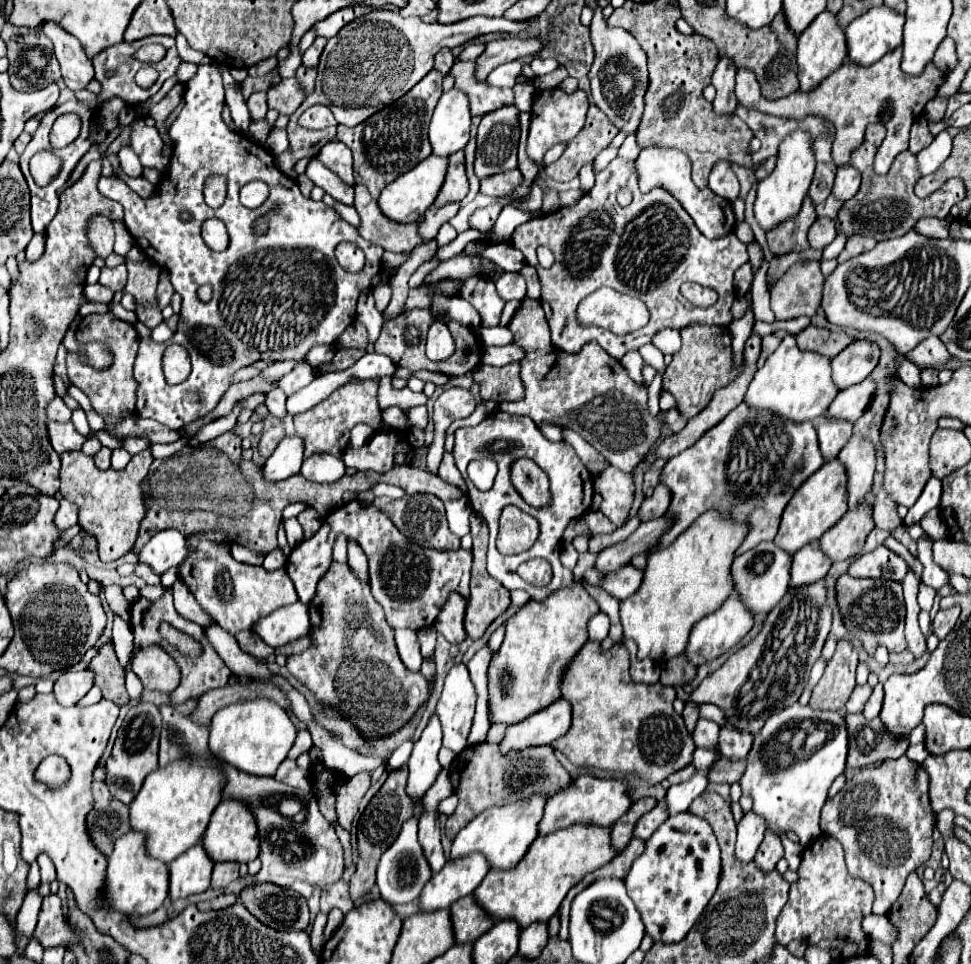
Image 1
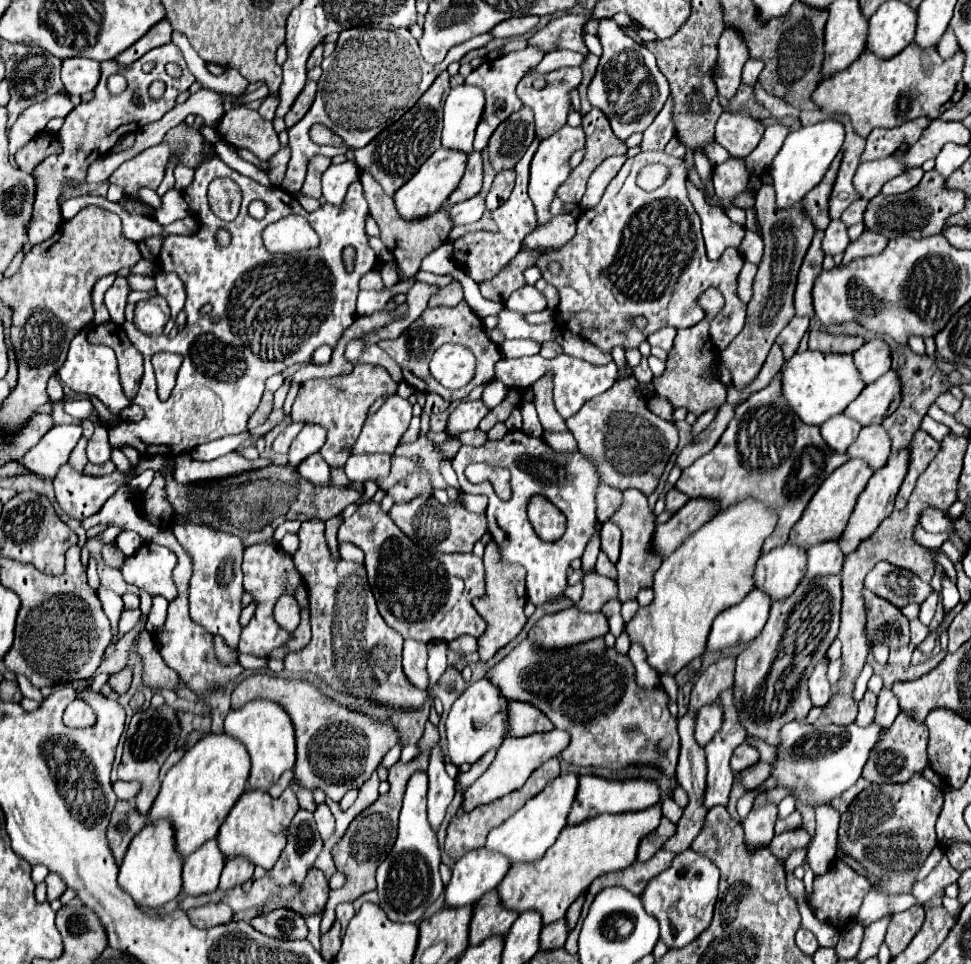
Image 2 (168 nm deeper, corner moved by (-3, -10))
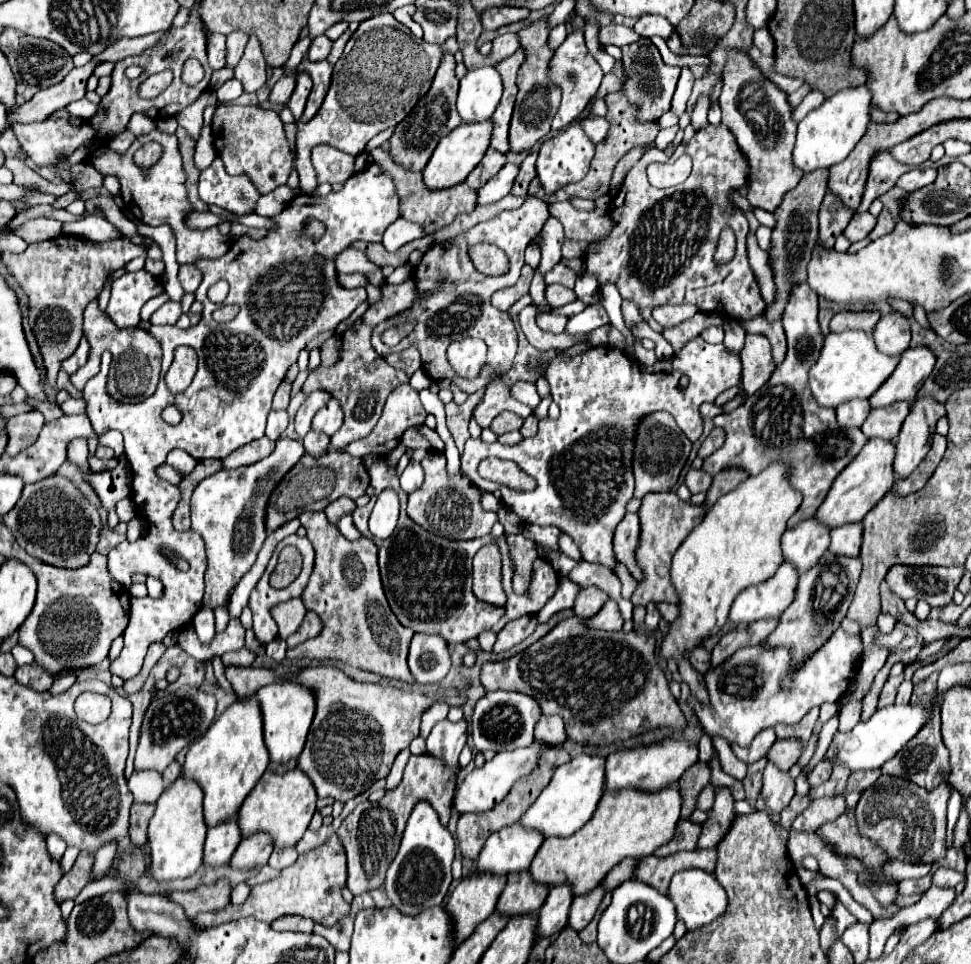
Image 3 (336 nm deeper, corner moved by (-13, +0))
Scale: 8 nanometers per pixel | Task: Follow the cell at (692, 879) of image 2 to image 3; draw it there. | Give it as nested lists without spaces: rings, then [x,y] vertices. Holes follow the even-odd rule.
[[[704,870],[678,872],[670,882],[670,900],[688,930],[710,924],[724,914],[728,904],[718,880]]]

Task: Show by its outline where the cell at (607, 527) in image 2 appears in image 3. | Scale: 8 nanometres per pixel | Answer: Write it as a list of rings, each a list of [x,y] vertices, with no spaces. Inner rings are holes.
[[[628,512],[616,528],[614,554],[616,554],[616,560],[628,568],[628,572],[634,576],[634,580],[642,582],[644,572],[640,572],[638,562],[636,562],[636,546],[638,544],[640,544],[640,520],[638,520],[638,514]]]

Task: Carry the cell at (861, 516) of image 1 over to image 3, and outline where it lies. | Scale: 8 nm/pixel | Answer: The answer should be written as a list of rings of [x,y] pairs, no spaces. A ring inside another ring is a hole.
[[[922,396],[912,402],[896,442],[896,480],[910,476],[912,470],[918,468],[918,462],[924,460],[936,432],[936,422],[942,416],[946,416],[944,404],[936,402],[932,396]]]

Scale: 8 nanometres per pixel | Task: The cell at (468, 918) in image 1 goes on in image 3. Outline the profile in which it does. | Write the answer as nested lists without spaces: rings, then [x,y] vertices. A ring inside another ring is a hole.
[[[528,870],[508,874],[508,884],[498,900],[496,910],[510,916],[538,912],[548,896],[548,886],[536,884]]]

